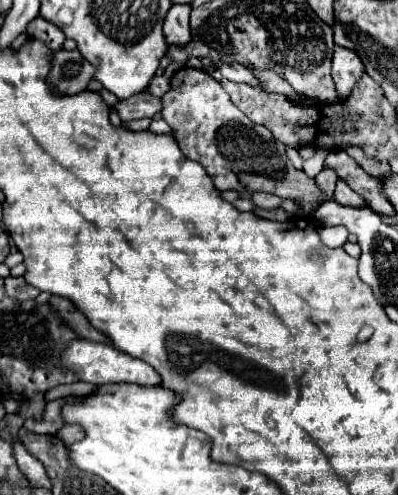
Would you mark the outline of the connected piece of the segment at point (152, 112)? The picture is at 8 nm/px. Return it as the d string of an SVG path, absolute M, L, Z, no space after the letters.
M147 90L143 94L135 94L135 98L127 98L127 102L115 104L123 122L137 120L137 118L155 118L159 114L161 98L151 96Z

